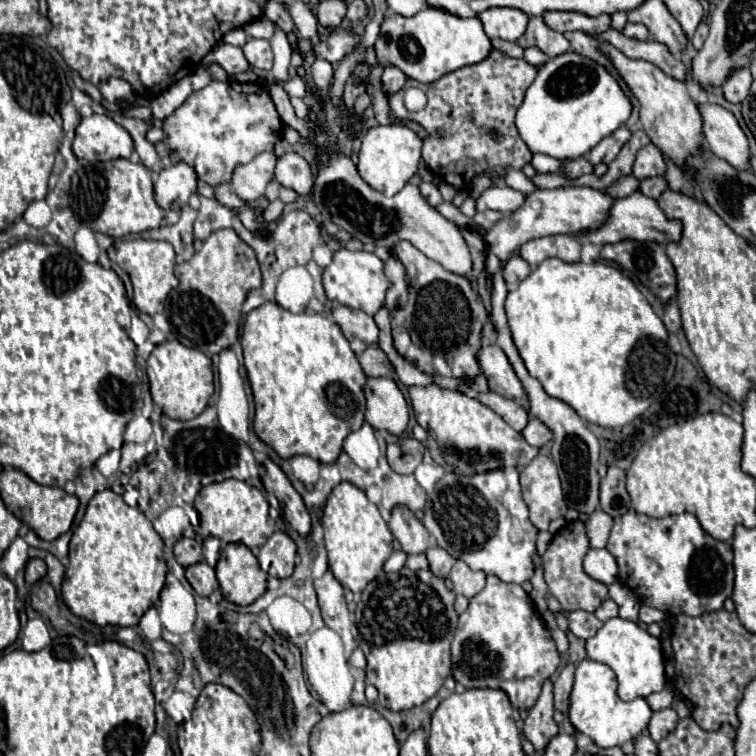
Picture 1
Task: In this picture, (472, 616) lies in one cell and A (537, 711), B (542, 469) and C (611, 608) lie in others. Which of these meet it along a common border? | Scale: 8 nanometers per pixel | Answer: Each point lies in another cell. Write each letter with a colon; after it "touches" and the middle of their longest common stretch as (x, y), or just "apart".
A: touches (540, 693)
B: apart
C: apart

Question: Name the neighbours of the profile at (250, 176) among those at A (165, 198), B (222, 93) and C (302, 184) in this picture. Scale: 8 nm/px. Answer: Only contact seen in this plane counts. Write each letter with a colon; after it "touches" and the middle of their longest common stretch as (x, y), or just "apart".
A: apart
B: touches (249, 161)
C: touches (274, 167)

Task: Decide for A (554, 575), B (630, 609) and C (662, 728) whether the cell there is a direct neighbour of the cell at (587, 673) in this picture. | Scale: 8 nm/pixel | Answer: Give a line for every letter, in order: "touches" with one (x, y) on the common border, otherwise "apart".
A: apart
B: apart
C: touches (648, 721)

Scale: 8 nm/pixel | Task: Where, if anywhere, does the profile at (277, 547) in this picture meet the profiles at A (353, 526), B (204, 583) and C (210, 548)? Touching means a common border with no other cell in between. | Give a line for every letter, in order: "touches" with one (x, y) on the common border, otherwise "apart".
A: apart
B: apart
C: apart

